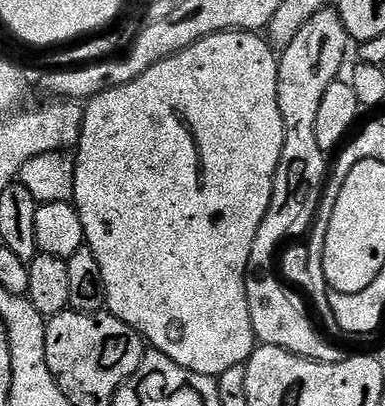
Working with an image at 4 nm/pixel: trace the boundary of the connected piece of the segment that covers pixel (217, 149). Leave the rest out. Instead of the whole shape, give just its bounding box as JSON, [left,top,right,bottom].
[73,31,285,379]

